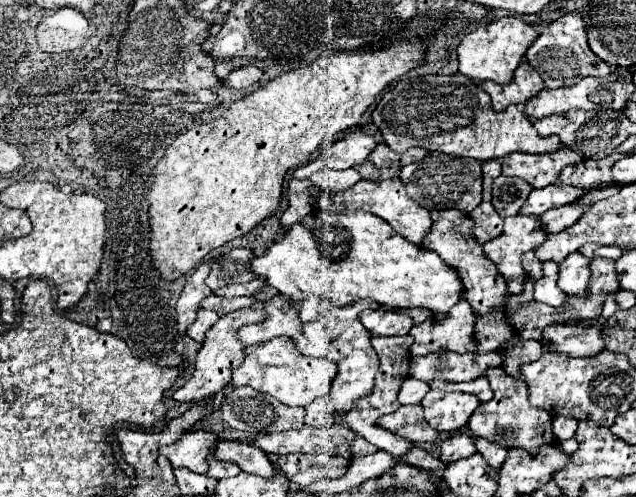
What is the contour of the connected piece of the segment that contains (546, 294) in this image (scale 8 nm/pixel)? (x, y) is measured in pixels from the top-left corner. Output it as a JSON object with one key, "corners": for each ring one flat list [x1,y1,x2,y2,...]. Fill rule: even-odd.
{"corners":[[547,261,547,263,543,263,543,271,545,271,545,275,535,285,535,295,533,295,535,301,551,305,551,307,563,307,567,297,557,287,557,273,559,273,557,265,553,261]]}

